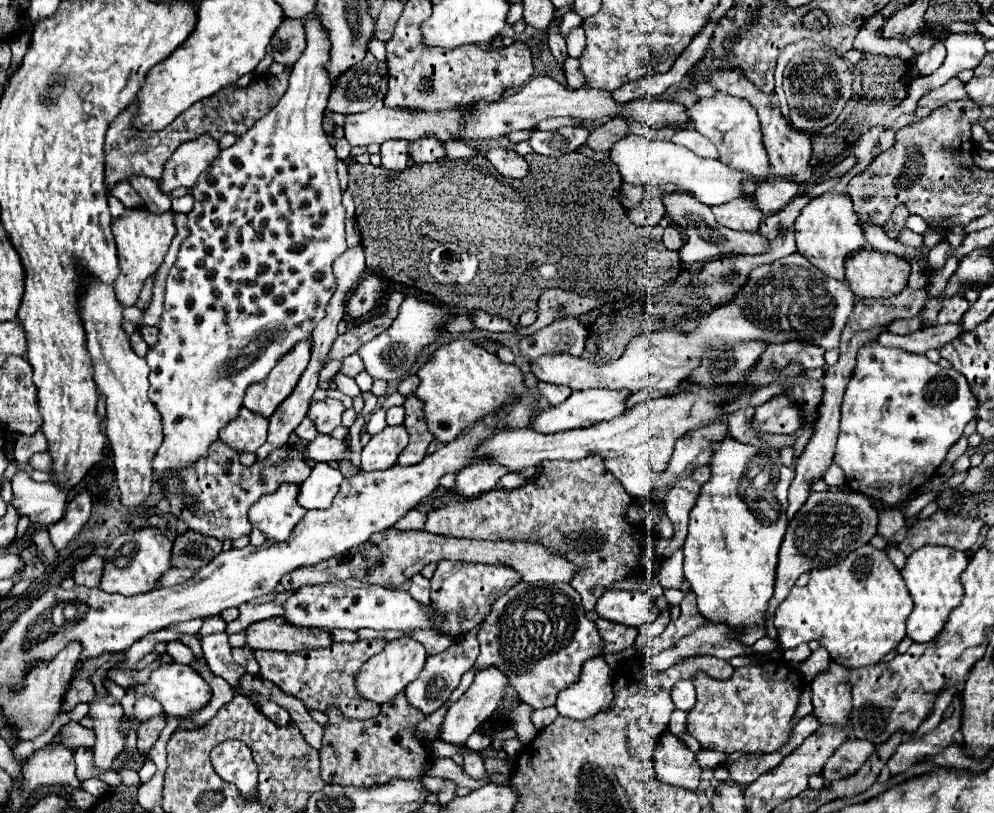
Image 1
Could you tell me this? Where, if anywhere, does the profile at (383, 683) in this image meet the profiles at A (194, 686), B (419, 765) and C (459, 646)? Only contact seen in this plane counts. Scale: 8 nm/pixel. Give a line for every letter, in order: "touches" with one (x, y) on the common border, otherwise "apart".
A: apart
B: touches (393, 697)
C: touches (418, 674)

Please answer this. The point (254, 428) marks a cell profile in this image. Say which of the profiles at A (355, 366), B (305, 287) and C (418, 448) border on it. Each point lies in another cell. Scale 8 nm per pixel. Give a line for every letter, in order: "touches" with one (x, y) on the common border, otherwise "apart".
A: apart
B: touches (228, 422)
C: apart

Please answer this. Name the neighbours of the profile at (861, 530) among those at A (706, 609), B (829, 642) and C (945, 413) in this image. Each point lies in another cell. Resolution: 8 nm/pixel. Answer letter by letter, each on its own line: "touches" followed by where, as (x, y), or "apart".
A: touches (772, 592)
B: touches (842, 560)
C: touches (862, 494)

